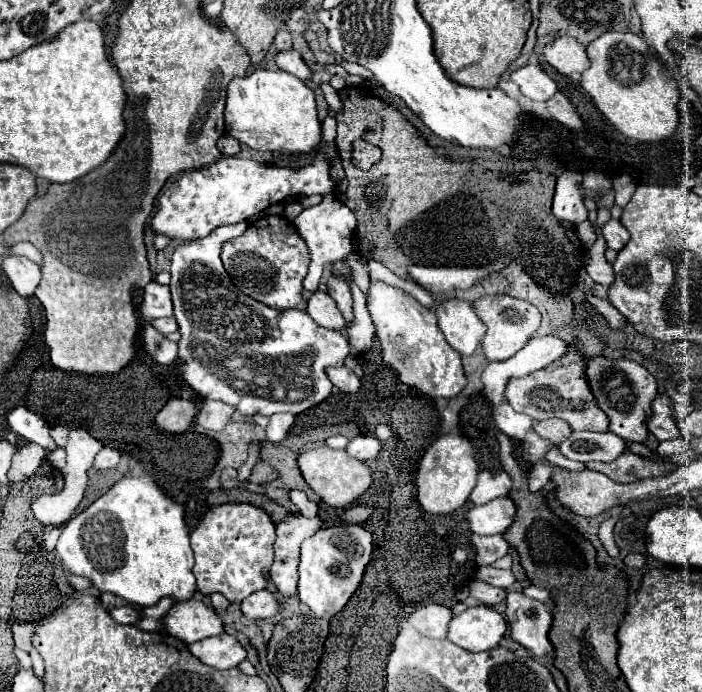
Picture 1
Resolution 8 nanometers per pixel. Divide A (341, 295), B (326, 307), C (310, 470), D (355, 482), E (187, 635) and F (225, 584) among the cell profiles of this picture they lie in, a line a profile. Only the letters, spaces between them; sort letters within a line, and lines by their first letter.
A
B
C D
E
F

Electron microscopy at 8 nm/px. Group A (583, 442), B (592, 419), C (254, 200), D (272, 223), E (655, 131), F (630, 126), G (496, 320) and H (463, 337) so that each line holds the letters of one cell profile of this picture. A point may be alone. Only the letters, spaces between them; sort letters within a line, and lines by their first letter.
A
B
C
D
E F
G
H

